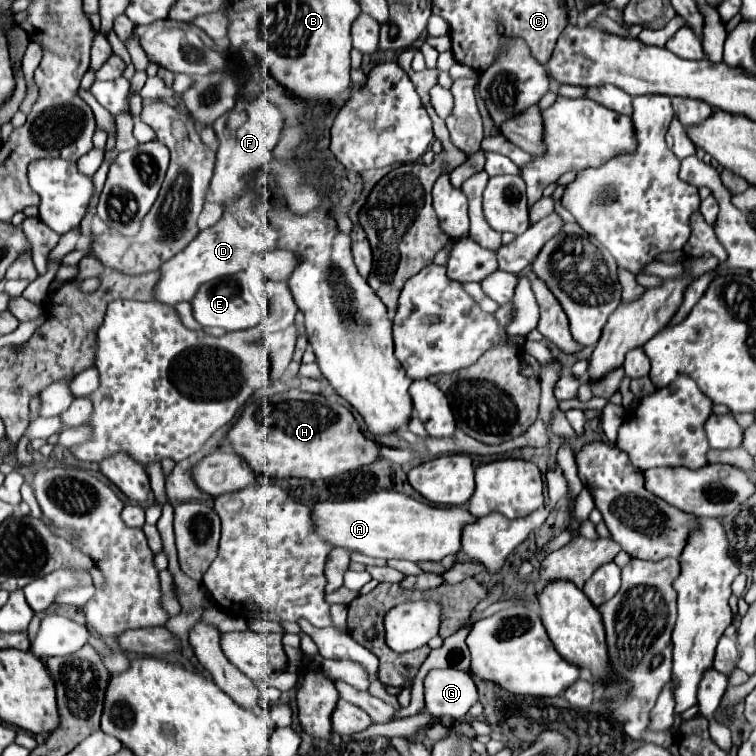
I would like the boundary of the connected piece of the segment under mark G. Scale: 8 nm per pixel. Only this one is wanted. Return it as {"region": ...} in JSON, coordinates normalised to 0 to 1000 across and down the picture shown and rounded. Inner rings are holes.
{"region":[[[571,885],[561,898],[563,940],[577,948],[595,946],[606,951],[616,946],[630,927],[632,914],[627,898],[616,888]]]}

